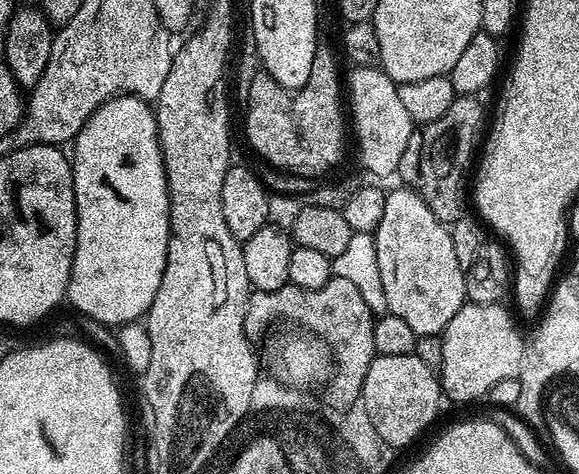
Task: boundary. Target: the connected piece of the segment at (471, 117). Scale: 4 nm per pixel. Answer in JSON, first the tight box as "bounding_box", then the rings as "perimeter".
{"bounding_box":[398,95,486,225],"perimeter":[[[475,95],[459,96],[438,121],[417,126],[413,130],[410,141],[406,145],[406,153],[402,153],[402,161],[398,172],[403,186],[410,187],[430,205],[430,213],[438,217],[446,225],[451,225],[459,221],[470,207],[470,176],[474,171],[474,160],[478,155],[478,148],[486,135],[486,115],[484,119],[484,107],[481,100]]]}

